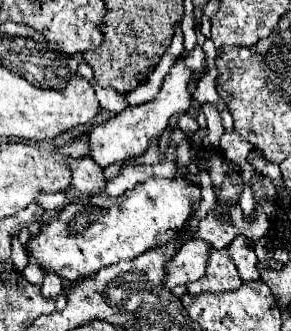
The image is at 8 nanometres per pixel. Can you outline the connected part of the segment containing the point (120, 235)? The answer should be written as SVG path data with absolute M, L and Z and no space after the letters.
M181 176L171 180L149 178L117 198L111 198L105 192L69 192L63 210L57 212L49 224L41 226L39 236L29 240L27 250L45 272L53 270L63 280L67 278L73 282L91 276L105 266L117 264L119 260L131 260L149 248L165 246L181 234L181 228L199 208L199 194L199 182L183 180Z

